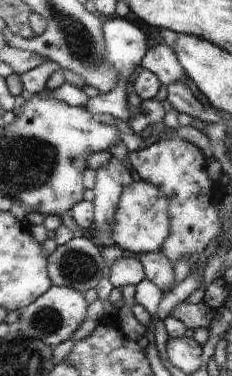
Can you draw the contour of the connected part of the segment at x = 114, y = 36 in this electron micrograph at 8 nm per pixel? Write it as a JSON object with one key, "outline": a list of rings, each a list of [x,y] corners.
{"outline":[[[120,17],[107,18],[105,24],[105,56],[126,78],[140,66],[142,56],[146,54],[146,36],[132,22],[120,20]]]}

